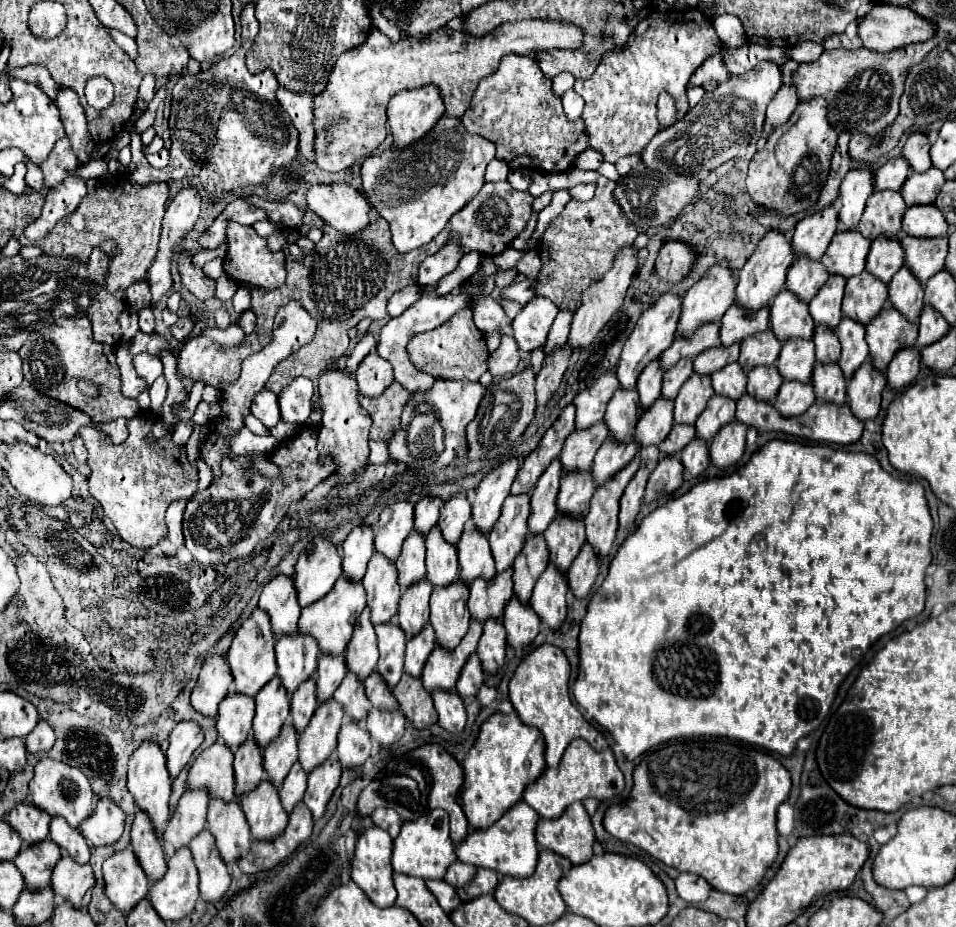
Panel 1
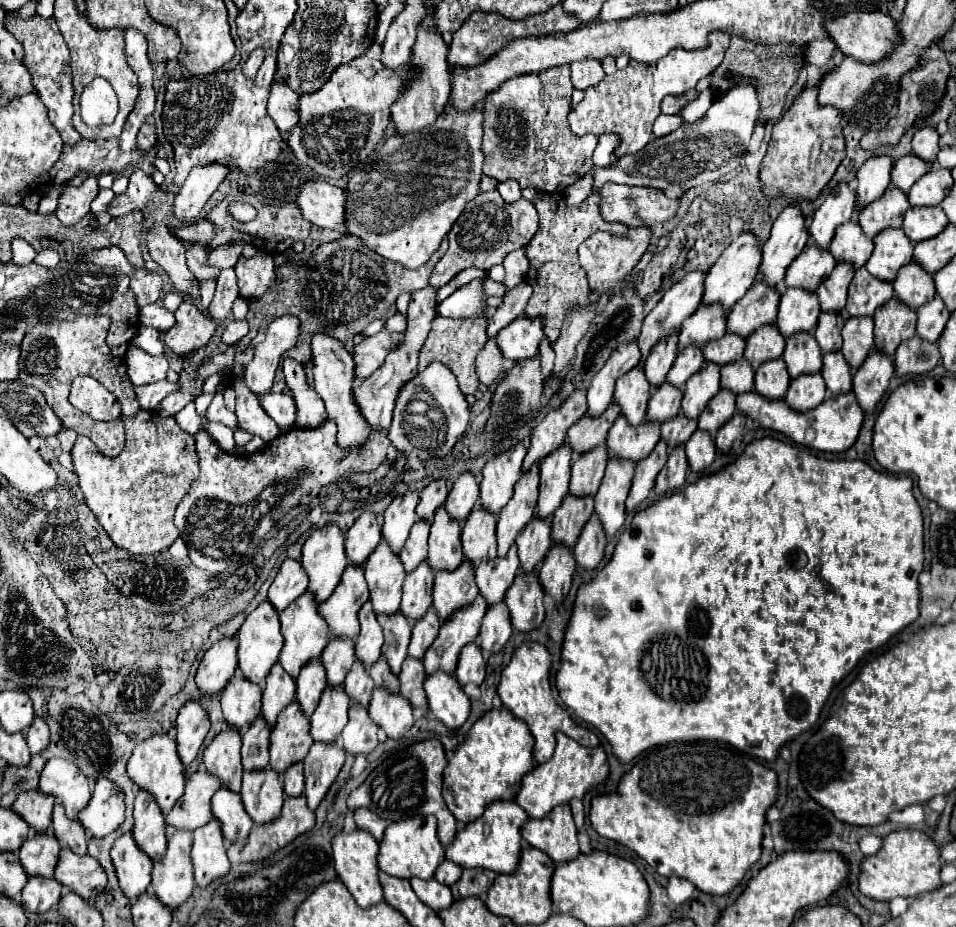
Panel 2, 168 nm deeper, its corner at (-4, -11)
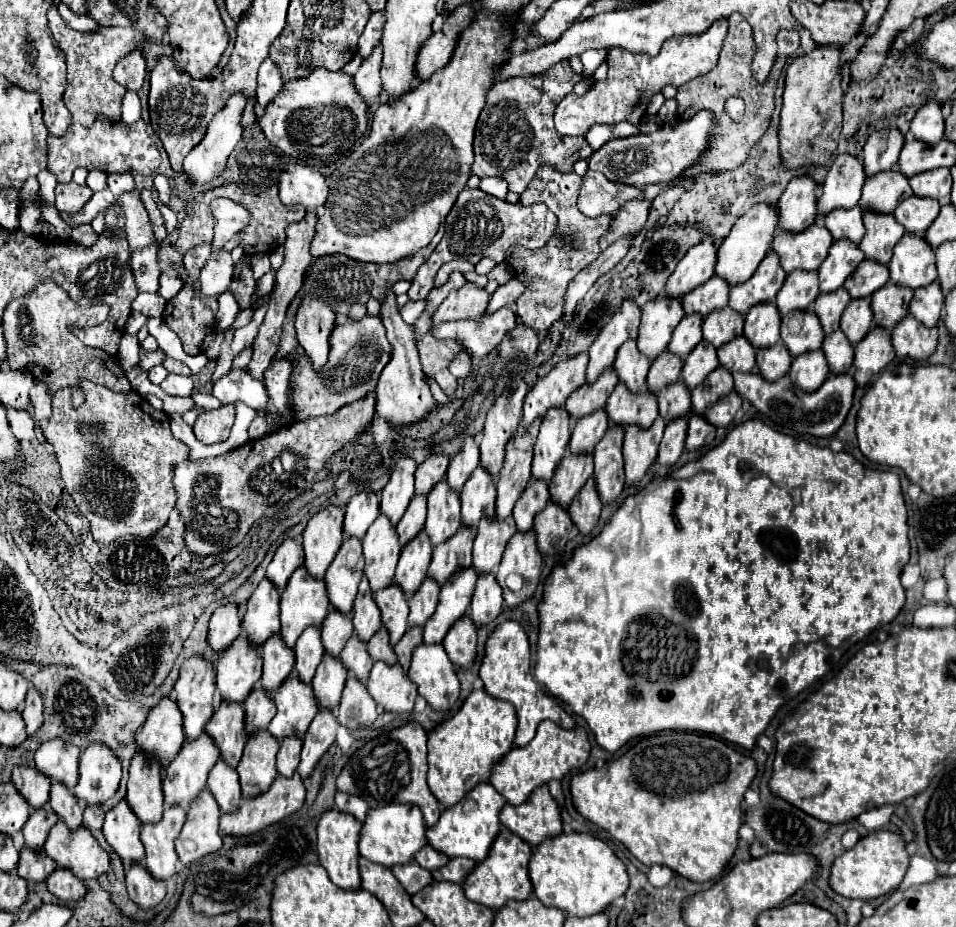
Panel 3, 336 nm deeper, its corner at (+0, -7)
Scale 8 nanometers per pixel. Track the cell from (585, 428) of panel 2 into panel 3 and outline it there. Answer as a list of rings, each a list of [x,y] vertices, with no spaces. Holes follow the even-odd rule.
[[[610,368],[592,386],[584,384],[574,394],[570,394],[564,408],[568,410],[570,418],[574,418],[574,420],[584,418],[596,410],[602,410],[616,384],[618,384],[618,376],[616,376],[614,368]]]

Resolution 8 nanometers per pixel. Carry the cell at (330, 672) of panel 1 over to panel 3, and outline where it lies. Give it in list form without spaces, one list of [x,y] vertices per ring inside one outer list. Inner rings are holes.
[[[330,612],[326,616],[326,622],[322,622],[320,632],[322,632],[324,652],[330,654],[332,658],[338,658],[338,654],[342,652],[342,646],[346,646],[346,642],[352,638],[354,626],[352,626],[352,620],[342,616],[340,612]]]

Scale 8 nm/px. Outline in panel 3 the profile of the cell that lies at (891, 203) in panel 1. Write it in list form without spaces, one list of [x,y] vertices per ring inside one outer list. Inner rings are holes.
[[[888,170],[866,178],[858,206],[862,208],[862,212],[890,214],[894,212],[898,202],[910,196],[912,190],[906,176],[902,176],[902,172],[898,170]]]

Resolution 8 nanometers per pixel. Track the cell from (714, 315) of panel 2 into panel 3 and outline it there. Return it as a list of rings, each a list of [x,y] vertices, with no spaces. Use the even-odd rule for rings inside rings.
[[[714,276],[710,278],[710,282],[698,286],[698,290],[692,290],[690,294],[686,294],[686,298],[682,298],[684,314],[698,314],[706,318],[710,312],[728,306],[728,292],[728,284],[722,278]]]

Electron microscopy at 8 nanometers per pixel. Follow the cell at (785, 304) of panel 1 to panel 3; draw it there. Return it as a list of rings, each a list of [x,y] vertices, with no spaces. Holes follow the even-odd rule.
[[[796,270],[786,276],[784,286],[776,298],[776,308],[782,316],[794,310],[808,310],[818,294],[818,274]]]

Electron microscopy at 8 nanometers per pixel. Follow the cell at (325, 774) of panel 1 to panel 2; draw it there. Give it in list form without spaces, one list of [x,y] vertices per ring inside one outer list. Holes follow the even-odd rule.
[[[314,742],[302,762],[306,778],[304,796],[310,810],[316,810],[344,764],[344,748],[338,742]]]

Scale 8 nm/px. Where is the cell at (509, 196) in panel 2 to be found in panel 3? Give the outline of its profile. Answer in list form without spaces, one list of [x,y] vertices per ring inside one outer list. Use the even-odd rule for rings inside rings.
[[[484,178],[480,180],[480,190],[484,190],[486,194],[492,194],[496,198],[506,198],[508,194],[508,186],[506,182],[502,182],[502,178]]]

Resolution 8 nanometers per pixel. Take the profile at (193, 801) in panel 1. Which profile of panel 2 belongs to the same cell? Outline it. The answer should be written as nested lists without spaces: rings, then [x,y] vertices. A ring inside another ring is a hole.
[[[200,768],[186,778],[184,796],[174,804],[174,808],[166,816],[166,824],[172,828],[196,830],[196,826],[204,826],[210,822],[210,798],[220,788],[220,780],[216,774]]]

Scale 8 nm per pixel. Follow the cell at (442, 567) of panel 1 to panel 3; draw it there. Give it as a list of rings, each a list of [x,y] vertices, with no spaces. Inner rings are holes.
[[[446,480],[438,482],[428,494],[428,518],[424,532],[430,536],[432,546],[438,546],[452,538],[462,526],[460,518],[460,498]]]

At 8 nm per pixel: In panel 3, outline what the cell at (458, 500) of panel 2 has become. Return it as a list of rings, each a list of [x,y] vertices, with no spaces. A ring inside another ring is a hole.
[[[466,438],[464,448],[450,460],[450,466],[448,466],[448,472],[446,472],[448,486],[452,490],[460,492],[462,486],[466,484],[466,478],[470,478],[470,474],[476,470],[478,464],[480,464],[478,446],[476,446],[474,438]]]

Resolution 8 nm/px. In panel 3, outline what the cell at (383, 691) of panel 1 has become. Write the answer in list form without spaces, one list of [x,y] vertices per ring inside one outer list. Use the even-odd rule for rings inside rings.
[[[380,628],[372,640],[368,642],[368,654],[374,662],[386,662],[388,666],[394,666],[396,664],[396,654],[388,642],[388,632],[386,628]]]

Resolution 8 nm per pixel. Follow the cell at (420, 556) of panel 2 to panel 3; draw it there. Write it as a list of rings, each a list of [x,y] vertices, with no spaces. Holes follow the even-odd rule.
[[[414,496],[396,528],[400,544],[406,546],[410,538],[416,538],[418,532],[424,528],[424,522],[426,522],[426,496]]]

